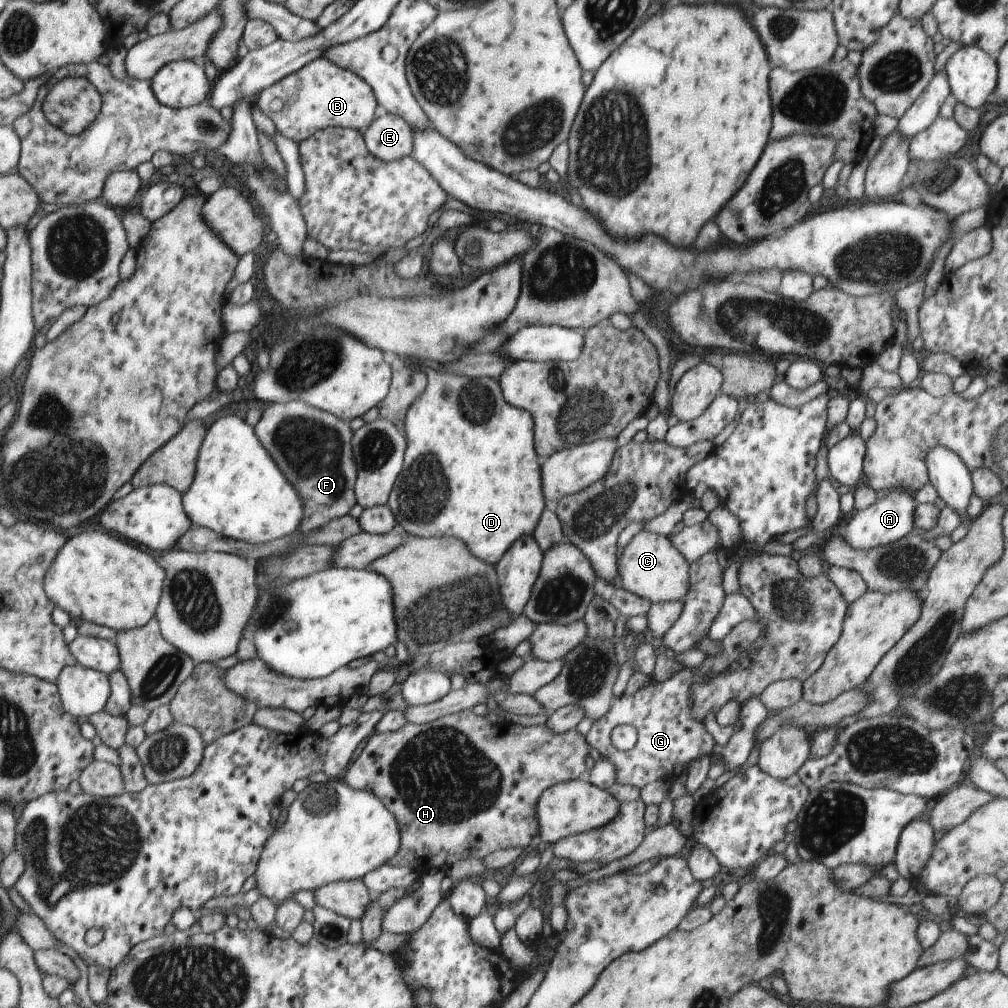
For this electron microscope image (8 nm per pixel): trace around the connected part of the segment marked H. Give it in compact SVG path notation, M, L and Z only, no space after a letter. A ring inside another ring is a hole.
M472 709L463 710L448 716L443 716L441 719L433 720L432 722L422 724L406 723L400 730L394 732L374 733L355 762L350 764L348 771L346 770L342 780L354 788L354 790L366 790L372 792L382 800L382 804L392 811L398 826L400 827L400 850L396 852L394 858L390 858L388 864L390 866L408 866L412 868L421 878L430 870L446 871L458 860L466 858L480 858L483 860L488 854L496 850L504 850L504 848L514 848L514 846L526 847L532 838L539 834L538 818L536 818L536 804L540 795L551 786L559 782L571 781L578 779L578 776L586 770L586 757L590 755L590 746L585 738L576 728L567 730L566 732L556 734L548 728L548 724L533 725L524 727L520 724L508 726L504 730L502 726L496 727L490 724L488 720L478 714L474 714Z

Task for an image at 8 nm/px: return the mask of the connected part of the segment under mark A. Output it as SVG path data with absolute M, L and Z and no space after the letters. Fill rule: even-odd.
M890 489L886 496L856 512L841 529L841 536L856 550L872 550L879 545L892 544L912 531L917 506L915 496L910 490Z

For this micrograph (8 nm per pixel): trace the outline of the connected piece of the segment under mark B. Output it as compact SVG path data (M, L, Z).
M322 56L261 90L255 106L274 122L275 130L298 144L317 130L330 127L365 131L376 116L378 103L363 78Z

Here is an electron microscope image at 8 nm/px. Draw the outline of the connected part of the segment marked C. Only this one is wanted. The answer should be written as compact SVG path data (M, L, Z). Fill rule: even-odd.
M642 530L623 549L617 571L624 589L649 600L652 604L685 598L690 588L690 563L670 542L669 536Z

